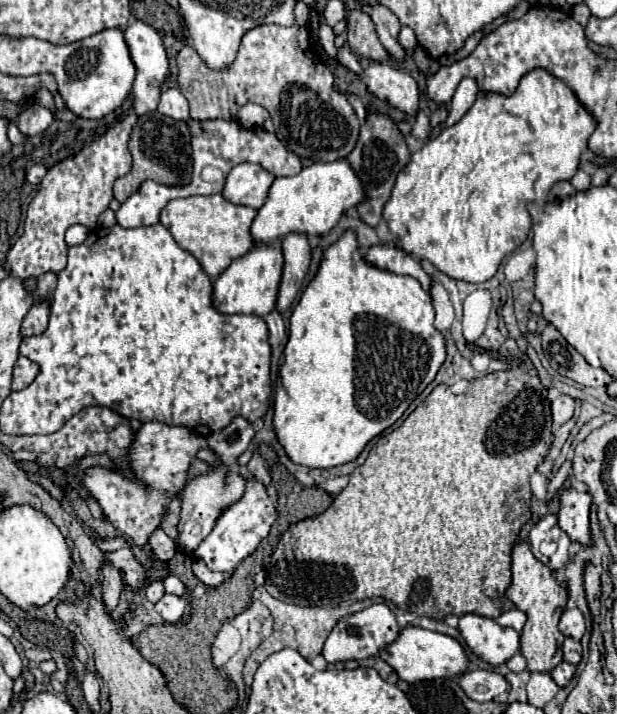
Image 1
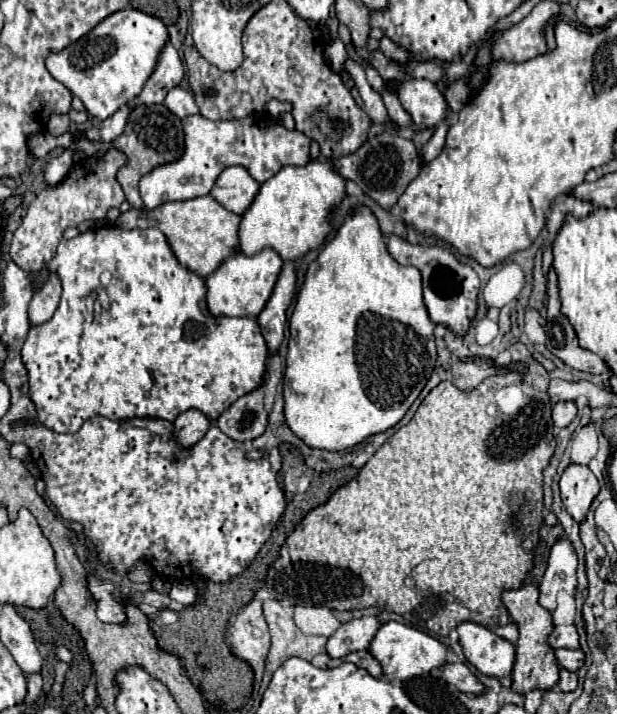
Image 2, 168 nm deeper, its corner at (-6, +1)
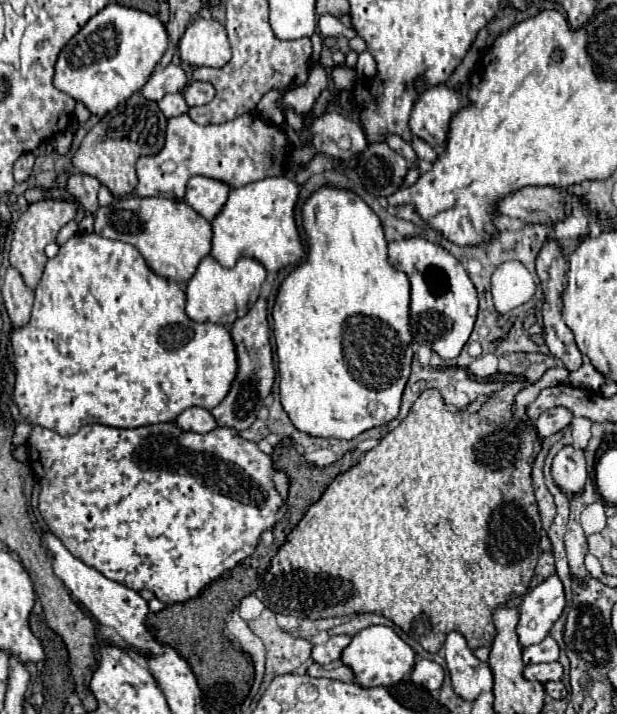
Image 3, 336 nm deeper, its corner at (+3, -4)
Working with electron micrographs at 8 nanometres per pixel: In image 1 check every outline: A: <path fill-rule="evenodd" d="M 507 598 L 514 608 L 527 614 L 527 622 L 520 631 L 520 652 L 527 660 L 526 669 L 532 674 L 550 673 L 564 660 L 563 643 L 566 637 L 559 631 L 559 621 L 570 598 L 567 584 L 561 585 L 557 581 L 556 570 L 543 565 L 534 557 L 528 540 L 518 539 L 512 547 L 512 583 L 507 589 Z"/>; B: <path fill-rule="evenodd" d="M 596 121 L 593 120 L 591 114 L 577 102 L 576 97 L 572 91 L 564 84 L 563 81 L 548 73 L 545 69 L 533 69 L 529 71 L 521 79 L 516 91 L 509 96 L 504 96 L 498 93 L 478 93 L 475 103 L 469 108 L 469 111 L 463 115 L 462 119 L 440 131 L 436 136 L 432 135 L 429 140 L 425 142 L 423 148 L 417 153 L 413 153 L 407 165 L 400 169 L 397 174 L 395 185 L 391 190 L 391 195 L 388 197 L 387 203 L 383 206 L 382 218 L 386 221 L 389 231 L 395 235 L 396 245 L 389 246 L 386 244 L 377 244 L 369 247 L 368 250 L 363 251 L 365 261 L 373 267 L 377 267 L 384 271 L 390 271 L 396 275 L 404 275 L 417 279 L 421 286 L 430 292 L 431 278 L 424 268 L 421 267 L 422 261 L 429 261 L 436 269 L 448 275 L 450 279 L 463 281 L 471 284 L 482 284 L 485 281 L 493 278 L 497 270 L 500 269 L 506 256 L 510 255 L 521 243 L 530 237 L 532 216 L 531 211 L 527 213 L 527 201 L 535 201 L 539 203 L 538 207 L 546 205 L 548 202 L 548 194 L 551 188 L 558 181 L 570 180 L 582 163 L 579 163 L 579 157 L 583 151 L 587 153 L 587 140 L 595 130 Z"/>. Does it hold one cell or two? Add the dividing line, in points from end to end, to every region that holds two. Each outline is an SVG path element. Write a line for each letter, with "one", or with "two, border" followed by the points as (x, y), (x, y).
A: one
B: two, border (395, 246), (401, 248), (420, 262)

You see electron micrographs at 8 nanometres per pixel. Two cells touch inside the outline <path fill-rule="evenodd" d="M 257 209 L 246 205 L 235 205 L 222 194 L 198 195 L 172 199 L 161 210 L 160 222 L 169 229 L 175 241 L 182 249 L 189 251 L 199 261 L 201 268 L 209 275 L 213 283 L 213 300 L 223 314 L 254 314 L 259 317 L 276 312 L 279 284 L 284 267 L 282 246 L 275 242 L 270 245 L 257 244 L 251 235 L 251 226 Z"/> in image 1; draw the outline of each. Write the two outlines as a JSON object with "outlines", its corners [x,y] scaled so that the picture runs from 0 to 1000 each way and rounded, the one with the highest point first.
{"outlines":[[[[360,272],[321,273],[271,283],[261,294],[259,311],[274,321],[288,343],[323,366],[339,389],[348,392],[376,366],[387,364],[387,360],[418,346],[407,329],[417,297],[410,290],[374,284]]],[[[446,339],[438,343],[418,342],[387,364],[376,366],[345,396],[345,420],[361,440],[412,440],[420,444],[447,437],[452,398],[460,374],[457,345]]]]}

